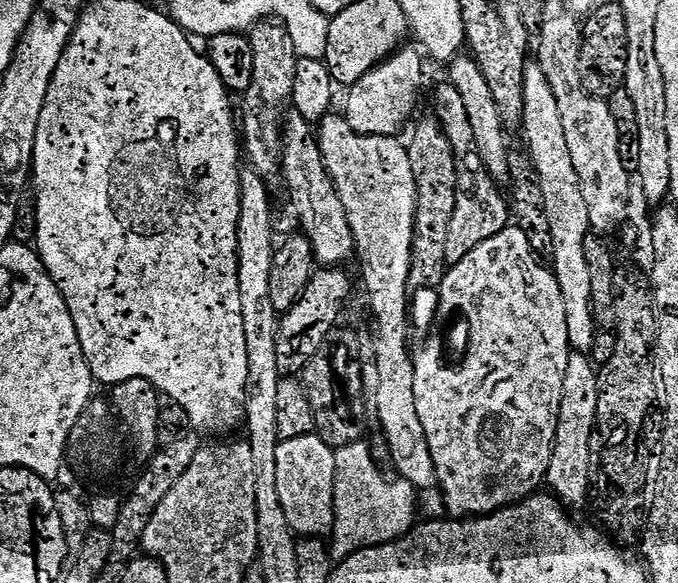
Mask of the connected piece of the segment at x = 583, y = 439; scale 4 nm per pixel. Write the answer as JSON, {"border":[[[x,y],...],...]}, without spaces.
{"border":[[[569,355],[566,366],[566,382],[562,382],[562,406],[558,414],[558,430],[553,440],[553,457],[546,484],[550,486],[551,495],[561,502],[588,499],[590,486],[590,442],[596,431],[598,414],[598,390],[600,378],[597,369],[587,355]]]}

